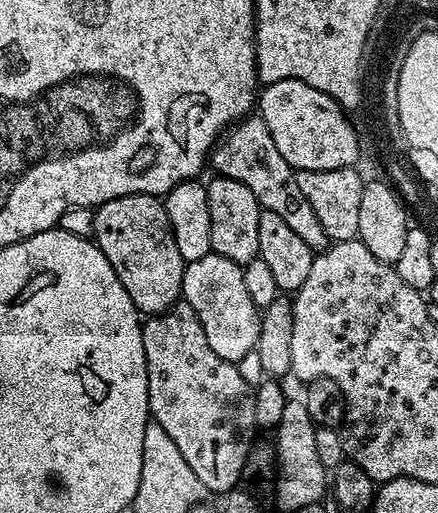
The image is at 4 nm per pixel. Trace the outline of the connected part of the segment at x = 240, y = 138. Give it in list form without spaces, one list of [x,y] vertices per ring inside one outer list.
[[[252,113],[239,120],[221,138],[217,139],[210,152],[210,167],[220,177],[227,177],[234,181],[242,181],[250,193],[260,202],[263,210],[278,213],[302,241],[313,249],[324,249],[330,240],[326,229],[314,217],[314,209],[310,209],[310,201],[302,197],[302,189],[298,189],[296,171],[285,161],[282,153],[278,153],[278,145],[274,145],[274,137],[270,137],[270,129],[266,129],[266,121],[259,114]]]

